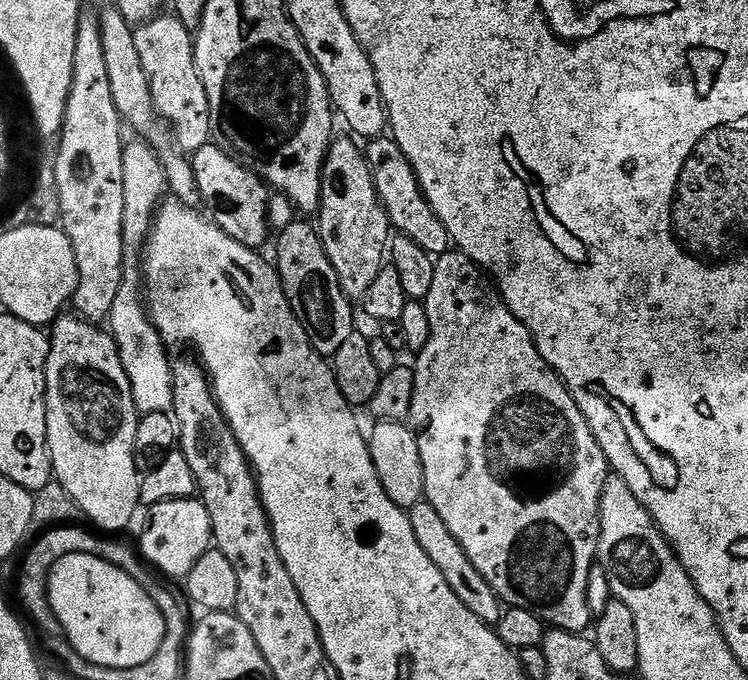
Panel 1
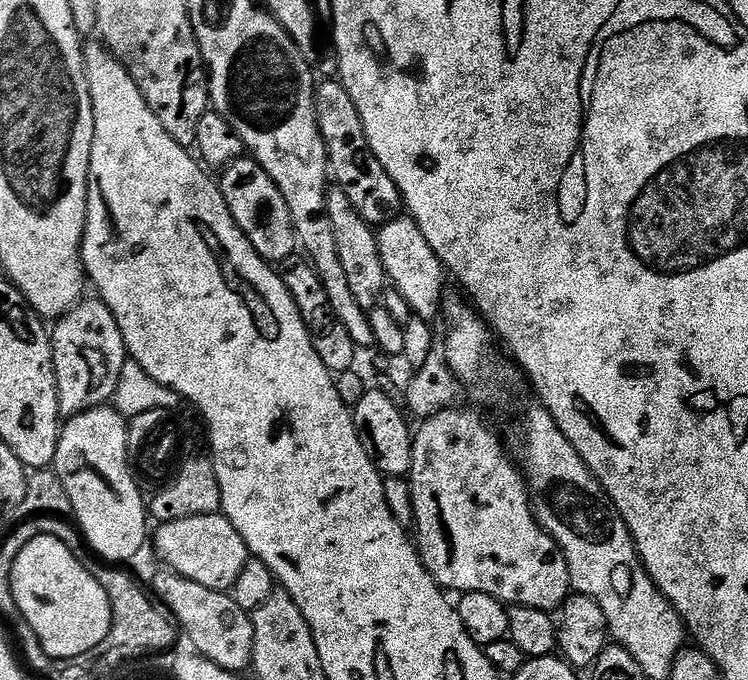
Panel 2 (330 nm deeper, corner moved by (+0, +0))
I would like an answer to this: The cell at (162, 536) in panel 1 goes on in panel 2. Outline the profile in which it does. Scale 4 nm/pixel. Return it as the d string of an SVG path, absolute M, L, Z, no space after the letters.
M223 514L178 518L174 522L160 524L157 529L156 552L167 571L177 572L182 578L190 578L190 582L198 582L198 586L206 586L215 592L231 593L234 582L238 582L238 574L242 574L242 568L250 559L250 553L242 534L234 530Z

